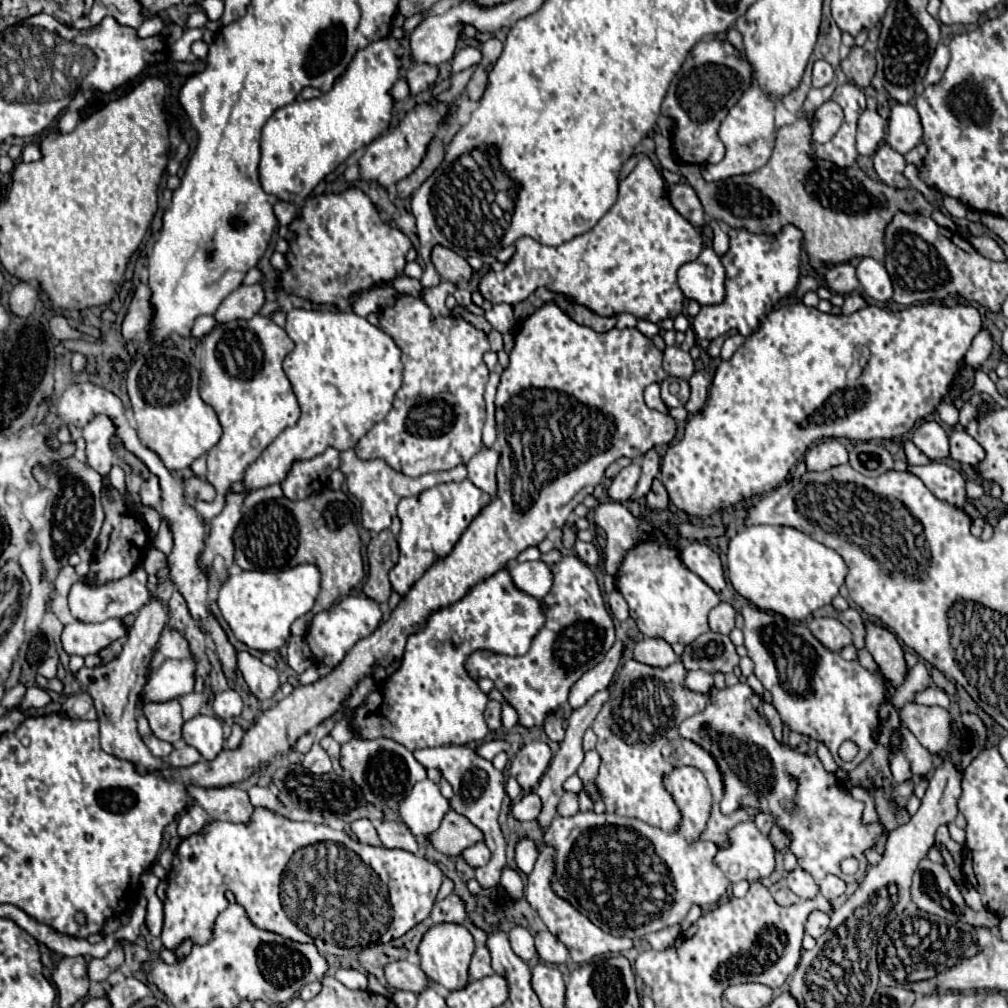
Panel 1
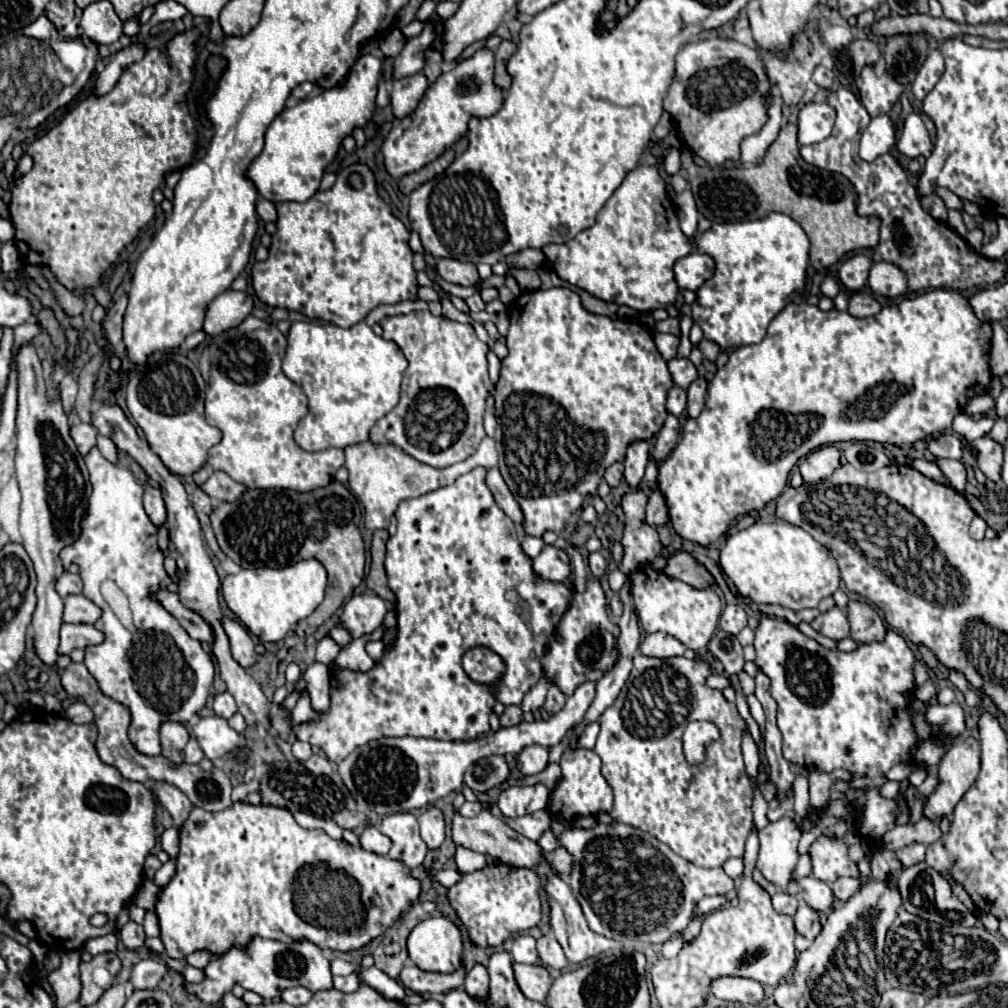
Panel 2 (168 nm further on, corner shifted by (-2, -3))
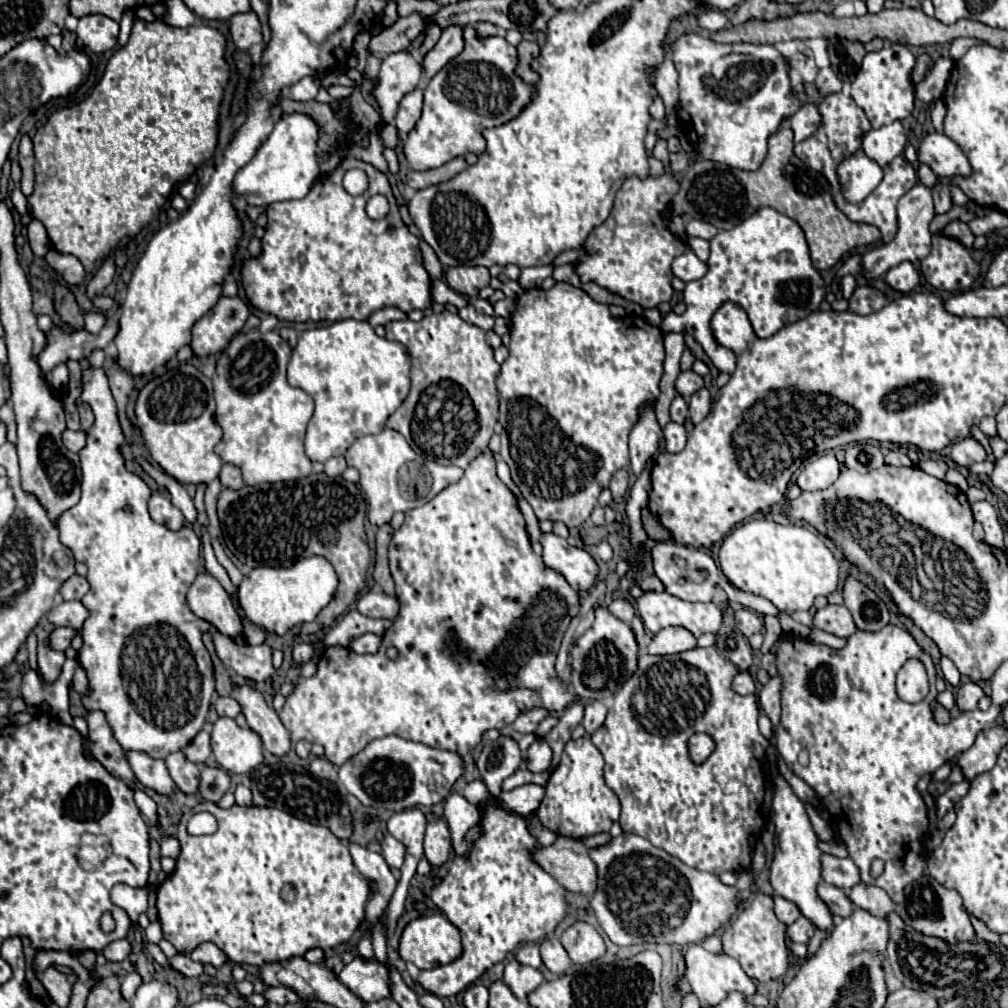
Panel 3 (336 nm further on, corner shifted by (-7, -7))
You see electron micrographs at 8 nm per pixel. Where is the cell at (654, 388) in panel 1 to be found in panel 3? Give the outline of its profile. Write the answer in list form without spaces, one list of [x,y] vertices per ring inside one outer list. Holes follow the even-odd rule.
[[[668,422],[664,428],[664,438],[668,452],[680,452],[686,446],[686,428],[682,424]]]

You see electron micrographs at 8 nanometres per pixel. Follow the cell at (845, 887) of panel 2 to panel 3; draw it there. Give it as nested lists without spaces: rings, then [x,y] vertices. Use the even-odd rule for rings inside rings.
[[[862,882],[850,890],[850,900],[858,908],[862,908],[862,910],[878,916],[878,918],[886,918],[896,908],[896,904],[890,900],[890,896],[882,888],[868,886]]]

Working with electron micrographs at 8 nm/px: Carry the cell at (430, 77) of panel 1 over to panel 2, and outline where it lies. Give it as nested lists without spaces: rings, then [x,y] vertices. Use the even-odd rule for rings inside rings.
[[[423,72],[413,74],[409,78],[395,80],[393,92],[391,92],[393,114],[397,118],[403,118],[403,116],[411,114],[417,108],[417,104],[423,98],[423,94],[425,94],[427,88],[429,88],[429,82],[427,82],[427,78],[425,78]]]

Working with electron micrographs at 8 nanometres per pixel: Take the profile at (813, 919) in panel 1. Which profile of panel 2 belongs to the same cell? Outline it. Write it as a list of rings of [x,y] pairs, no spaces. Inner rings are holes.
[[[805,902],[799,904],[797,914],[795,914],[795,928],[801,936],[805,936],[807,940],[817,938],[817,934],[821,934],[821,920],[819,920],[819,912],[809,908]]]

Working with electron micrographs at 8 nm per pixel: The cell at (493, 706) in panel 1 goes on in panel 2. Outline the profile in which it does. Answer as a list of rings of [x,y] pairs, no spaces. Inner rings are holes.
[[[507,706],[505,710],[503,710],[503,714],[499,716],[499,724],[501,726],[515,726],[515,724],[519,724],[521,722],[521,708],[519,706]]]

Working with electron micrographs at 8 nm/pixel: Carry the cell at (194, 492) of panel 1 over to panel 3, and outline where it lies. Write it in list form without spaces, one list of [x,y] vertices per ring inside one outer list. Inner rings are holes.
[[[224,464],[224,466],[222,466],[220,482],[222,482],[222,486],[232,488],[232,490],[240,490],[240,488],[244,486],[244,482],[242,482],[242,474],[240,474],[238,466],[230,466],[230,464]]]

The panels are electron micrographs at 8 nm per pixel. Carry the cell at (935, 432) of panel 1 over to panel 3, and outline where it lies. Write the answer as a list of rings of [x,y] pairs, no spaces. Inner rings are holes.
[[[970,436],[970,438],[964,438],[964,440],[960,440],[960,442],[956,442],[956,444],[952,446],[950,458],[952,458],[952,462],[956,462],[958,466],[968,468],[968,466],[972,466],[974,462],[984,462],[984,460],[986,460],[986,450],[982,448],[982,444],[980,444],[978,440],[974,440],[974,438]]]

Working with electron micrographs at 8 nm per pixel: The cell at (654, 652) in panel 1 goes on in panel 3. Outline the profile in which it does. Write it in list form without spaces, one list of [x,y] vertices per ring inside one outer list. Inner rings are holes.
[[[676,626],[676,628],[660,630],[648,644],[648,652],[650,654],[678,654],[694,646],[696,646],[694,634],[690,634],[686,628]]]

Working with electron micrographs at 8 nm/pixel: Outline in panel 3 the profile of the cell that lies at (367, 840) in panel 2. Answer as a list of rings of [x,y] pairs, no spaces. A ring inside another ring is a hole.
[[[386,836],[382,840],[382,856],[390,868],[400,868],[404,864],[404,854],[406,854],[406,846],[398,842],[394,836]]]

